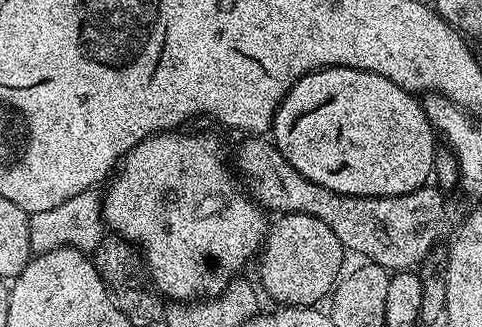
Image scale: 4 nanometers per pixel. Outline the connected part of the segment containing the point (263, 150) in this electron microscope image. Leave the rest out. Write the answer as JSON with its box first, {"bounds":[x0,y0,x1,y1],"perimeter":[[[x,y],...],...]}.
{"bounds":[232,136,460,272],"perimeter":[[[250,136],[238,146],[238,155],[232,161],[233,169],[240,179],[243,187],[248,191],[251,198],[267,212],[275,215],[285,216],[288,214],[308,214],[316,216],[316,220],[324,220],[332,232],[336,232],[336,240],[340,240],[343,251],[359,254],[359,259],[374,262],[392,272],[399,270],[413,269],[424,261],[429,254],[437,247],[440,240],[445,236],[449,237],[455,229],[460,213],[454,203],[450,202],[447,196],[439,187],[425,186],[412,193],[399,194],[396,197],[364,197],[348,196],[337,194],[320,184],[312,184],[288,160],[279,152],[273,141],[262,136]]]}

